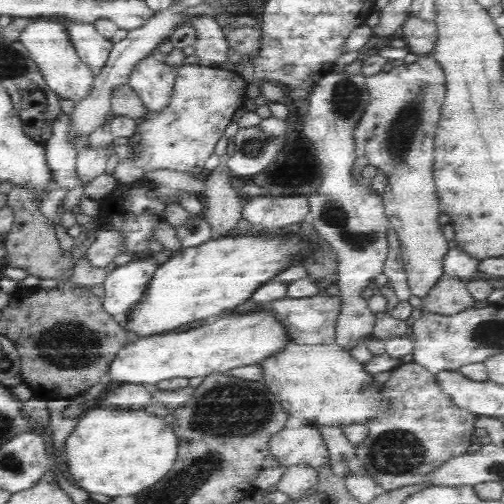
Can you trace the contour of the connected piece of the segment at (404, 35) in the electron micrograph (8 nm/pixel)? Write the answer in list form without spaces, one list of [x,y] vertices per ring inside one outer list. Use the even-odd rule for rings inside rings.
[[[414,16],[402,26],[399,36],[406,42],[409,53],[420,56],[432,55],[437,42],[437,26]]]

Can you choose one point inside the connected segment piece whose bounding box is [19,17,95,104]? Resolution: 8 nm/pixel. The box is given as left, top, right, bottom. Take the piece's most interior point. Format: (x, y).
(48, 43)

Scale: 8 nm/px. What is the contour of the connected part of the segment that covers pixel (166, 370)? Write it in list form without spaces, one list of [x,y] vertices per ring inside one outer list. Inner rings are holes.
[[[269,312],[224,314],[212,324],[188,332],[170,332],[164,336],[148,336],[128,344],[116,354],[107,373],[110,386],[143,384],[154,387],[162,380],[187,378],[198,382],[208,375],[224,374],[240,366],[258,365],[264,357],[278,353],[290,344],[281,324]]]

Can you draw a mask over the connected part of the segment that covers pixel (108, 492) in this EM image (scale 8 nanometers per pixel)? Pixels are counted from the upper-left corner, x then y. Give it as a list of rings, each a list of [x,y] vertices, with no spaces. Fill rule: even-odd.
[[[88,408],[77,420],[75,429],[65,441],[68,471],[76,485],[89,495],[101,494],[112,499],[133,496],[146,491],[170,473],[178,455],[178,439],[168,419],[147,412],[126,412],[126,409]]]

